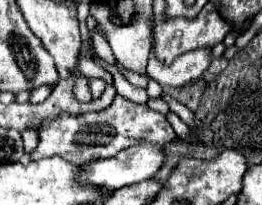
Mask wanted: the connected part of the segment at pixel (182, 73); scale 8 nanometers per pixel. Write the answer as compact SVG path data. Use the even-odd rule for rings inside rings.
M200 48L189 51L179 56L173 63L173 67L163 67L153 59L153 51L149 55L147 73L153 77L159 85L185 85L189 81L195 81L201 77L201 73L211 63L211 48Z

